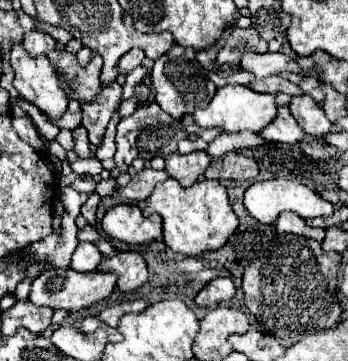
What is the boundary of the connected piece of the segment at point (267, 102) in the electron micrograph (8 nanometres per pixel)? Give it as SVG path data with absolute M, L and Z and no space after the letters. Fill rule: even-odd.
M223 86L217 88L217 94L209 102L205 110L197 110L193 116L199 126L203 128L223 128L225 132L241 132L241 130L251 130L251 132L261 132L277 114L277 104L275 104L275 94L259 94L253 92L247 86Z

